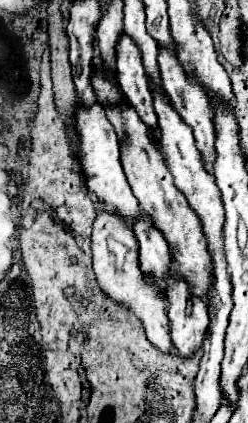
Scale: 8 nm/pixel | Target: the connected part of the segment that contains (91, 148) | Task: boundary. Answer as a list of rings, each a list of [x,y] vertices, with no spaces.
[[[79,102],[77,132],[81,136],[79,138],[79,150],[81,150],[79,156],[81,156],[81,164],[83,164],[89,192],[93,192],[105,204],[107,212],[119,212],[127,220],[127,224],[133,224],[141,210],[139,210],[139,204],[135,200],[133,192],[131,192],[131,186],[127,184],[127,178],[123,174],[121,160],[119,160],[119,140],[115,136],[111,122],[107,120],[103,108],[101,106],[83,108]]]

